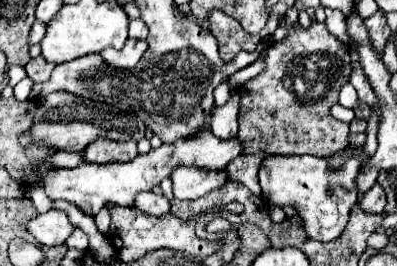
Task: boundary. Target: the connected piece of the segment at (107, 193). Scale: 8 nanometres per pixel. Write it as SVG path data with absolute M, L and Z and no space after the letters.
M201 127L197 133L189 137L181 137L175 143L163 143L157 149L151 149L147 155L137 155L133 161L127 163L109 163L109 165L93 165L83 161L75 169L57 169L51 175L45 175L43 187L49 199L63 199L85 213L97 215L99 209L105 203L121 203L121 205L133 205L135 197L143 191L153 191L165 177L171 177L175 167L197 167L207 171L221 171L231 159L241 155L241 143L239 139L221 141L215 139L213 131L209 127Z

